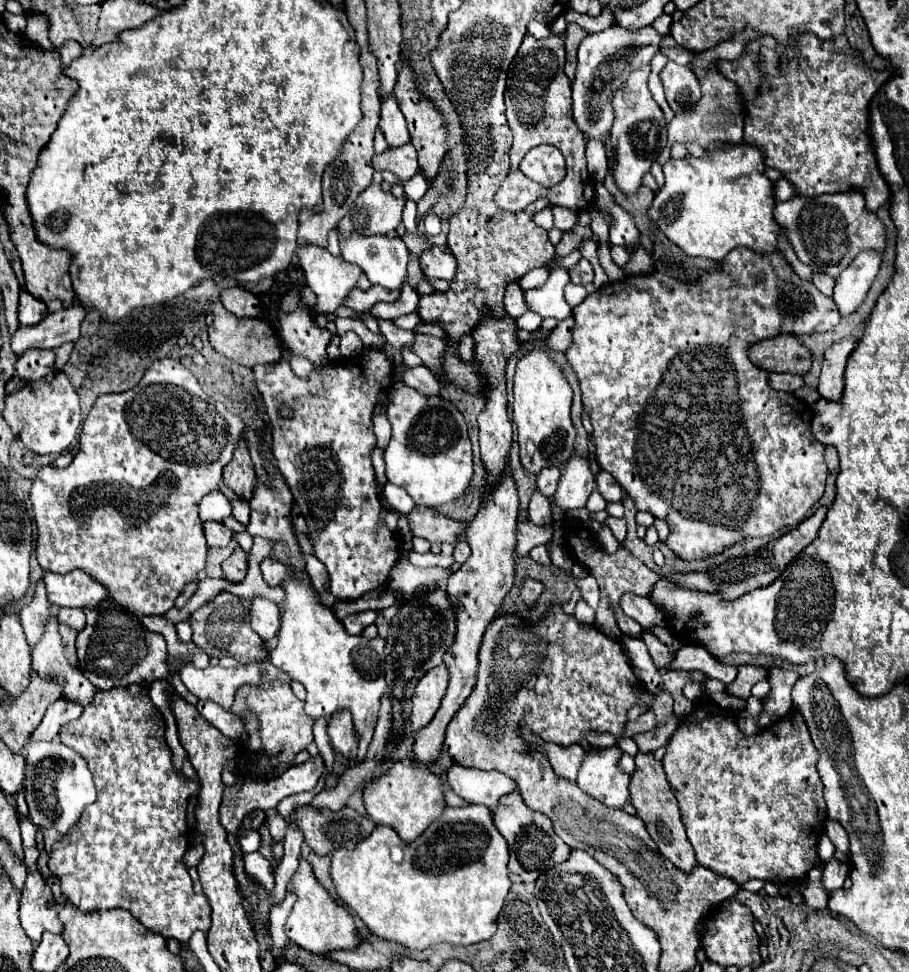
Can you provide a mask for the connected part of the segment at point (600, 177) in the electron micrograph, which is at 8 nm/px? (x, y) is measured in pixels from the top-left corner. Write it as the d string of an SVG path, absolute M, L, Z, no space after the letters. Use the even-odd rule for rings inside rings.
M595 138L587 140L587 166L589 166L589 172L591 172L593 180L601 184L607 176L609 166L607 166L605 146L603 146L603 142L597 142Z

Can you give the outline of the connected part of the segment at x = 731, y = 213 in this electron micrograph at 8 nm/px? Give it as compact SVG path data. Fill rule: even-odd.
M741 142L741 146L725 146L725 148L721 148L721 150L709 150L709 152L705 152L703 158L695 158L695 156L687 156L687 158L683 158L683 160L673 160L673 158L671 158L671 160L663 166L663 172L665 172L667 182L665 182L665 186L655 194L655 200L653 200L653 204L651 204L651 208L649 208L649 216L651 216L653 220L657 220L657 222L659 222L659 228L665 232L665 236L667 236L673 244L677 244L677 246L679 246L685 254L689 254L689 256L701 256L701 258L709 258L709 260L721 262L721 260L725 260L725 256L727 256L733 248L737 248L737 246L749 248L749 250L753 250L753 252L757 252L757 254L779 252L777 236L783 234L783 226L777 224L777 220L773 218L773 206L775 206L775 192L773 192L773 188L775 188L775 182L765 176L765 170L767 170L767 166L765 166L763 150L759 150L759 148L755 148L755 146L749 146L749 144L745 144L745 142Z

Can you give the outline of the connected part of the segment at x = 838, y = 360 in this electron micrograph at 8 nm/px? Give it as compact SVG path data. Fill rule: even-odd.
M847 336L841 342L835 342L831 348L827 348L825 352L825 360L823 360L823 370L821 370L821 378L819 378L819 394L825 400L839 400L845 388L845 364L849 354L855 350L857 346L857 338L855 336Z

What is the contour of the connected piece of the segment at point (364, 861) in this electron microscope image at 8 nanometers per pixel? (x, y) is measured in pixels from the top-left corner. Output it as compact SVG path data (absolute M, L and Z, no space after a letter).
M467 804L463 808L447 806L441 818L409 844L391 826L377 826L355 850L341 848L333 852L331 878L339 900L355 910L375 936L401 942L411 950L425 950L439 942L467 946L489 940L495 934L497 916L511 888L507 862L509 846L493 826L491 810L487 806Z

